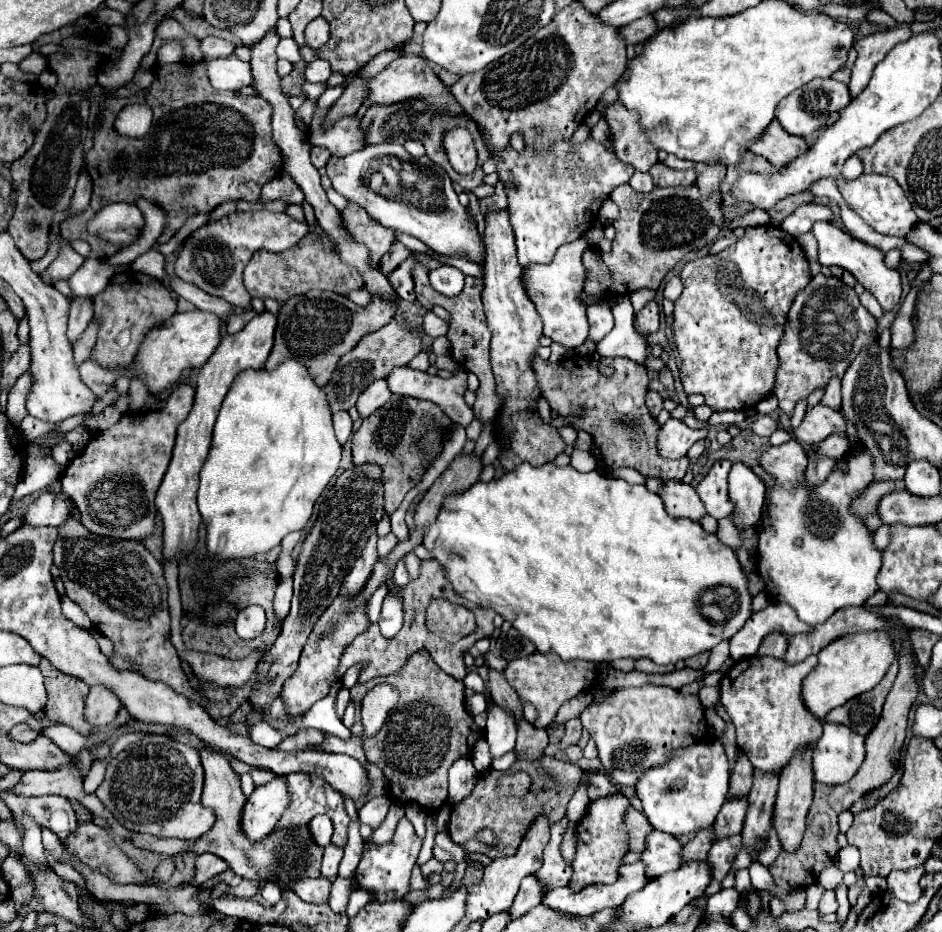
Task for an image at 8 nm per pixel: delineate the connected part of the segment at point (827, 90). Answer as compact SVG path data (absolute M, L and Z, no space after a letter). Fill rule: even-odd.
M814 78L812 82L808 82L804 88L798 88L796 92L792 92L792 96L788 96L788 100L782 100L780 108L778 108L778 120L780 124L786 128L788 134L794 136L812 136L814 132L822 130L828 122L828 118L836 112L842 110L850 104L850 92L846 84L840 84L832 78Z

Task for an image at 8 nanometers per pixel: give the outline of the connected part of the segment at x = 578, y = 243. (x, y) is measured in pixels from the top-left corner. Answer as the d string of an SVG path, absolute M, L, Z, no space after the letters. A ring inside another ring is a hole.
M596 218L592 222L592 226L588 226L582 236L570 244L564 244L558 248L554 262L552 264L530 264L528 268L524 268L524 288L528 298L536 304L538 314L544 322L544 334L550 336L554 342L562 344L564 348L576 350L584 344L586 336L588 336L588 318L586 318L586 306L580 302L578 294L584 286L584 276L586 270L582 266L582 254L584 250L590 246L588 244L588 232L602 228L602 222Z

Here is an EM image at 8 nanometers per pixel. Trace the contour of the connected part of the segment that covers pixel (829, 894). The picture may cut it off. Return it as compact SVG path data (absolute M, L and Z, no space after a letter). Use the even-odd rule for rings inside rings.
M826 890L826 894L822 896L822 902L820 902L820 910L824 914L832 914L832 912L836 912L836 908L838 908L838 902L834 898L834 890Z

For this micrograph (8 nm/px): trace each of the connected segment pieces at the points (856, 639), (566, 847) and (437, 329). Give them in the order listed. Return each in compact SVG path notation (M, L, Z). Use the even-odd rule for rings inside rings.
M856 632L834 640L832 644L828 644L828 648L820 650L816 670L810 672L804 680L804 702L808 704L808 710L816 712L816 716L824 720L830 710L846 704L850 698L862 692L872 690L886 676L894 660L896 648L888 632Z
M569 822L568 830L564 835L561 846L562 856L566 860L566 863L570 865L576 851L576 824L575 822Z
M428 312L424 316L424 332L430 334L430 336L434 336L434 338L436 336L444 336L448 332L448 322L442 320L442 318L438 318L436 314Z

